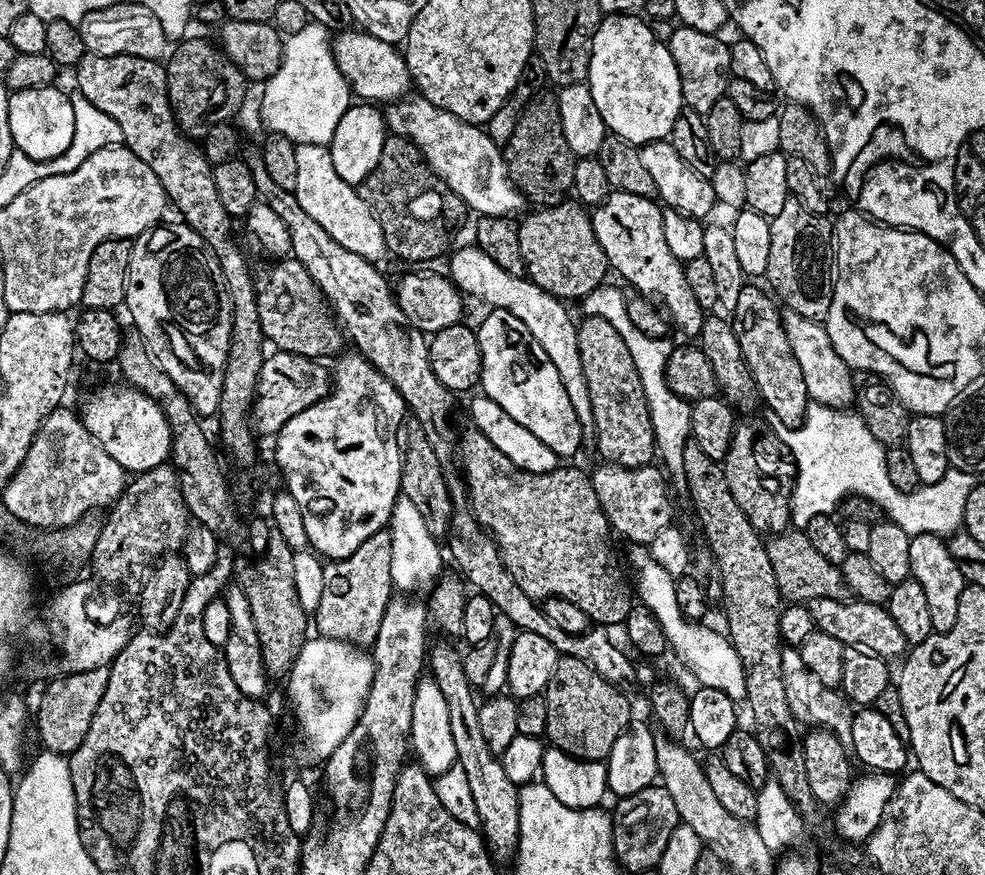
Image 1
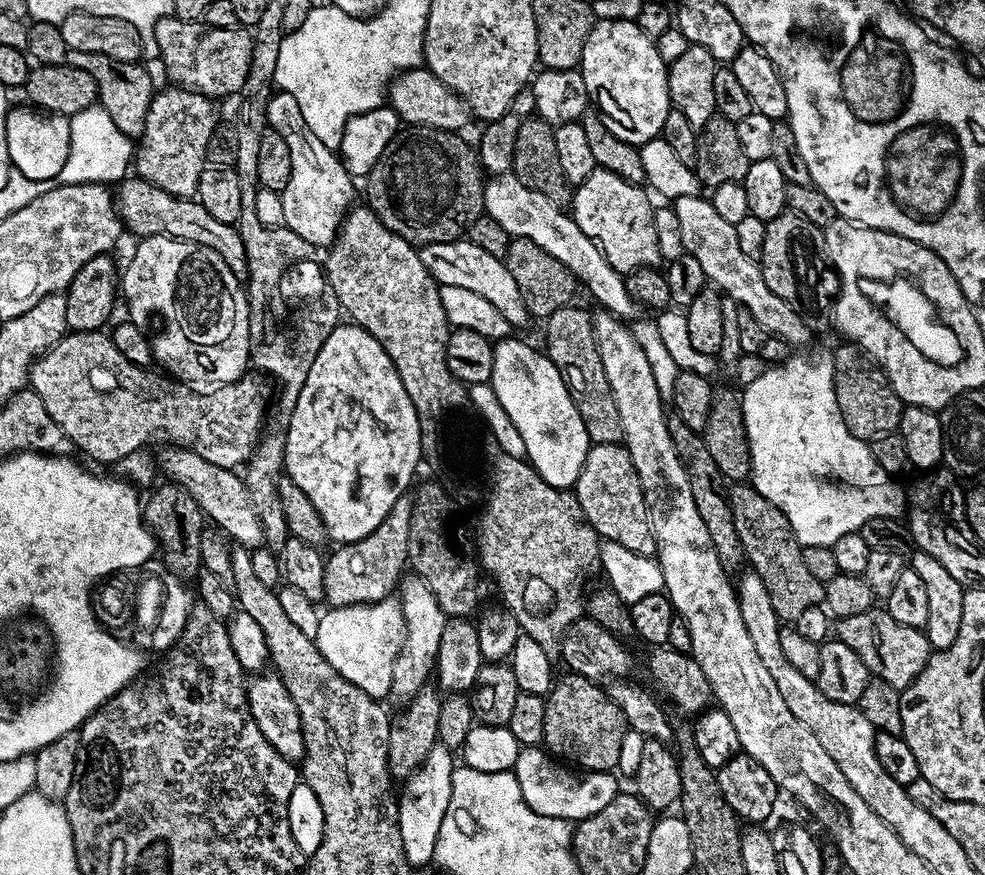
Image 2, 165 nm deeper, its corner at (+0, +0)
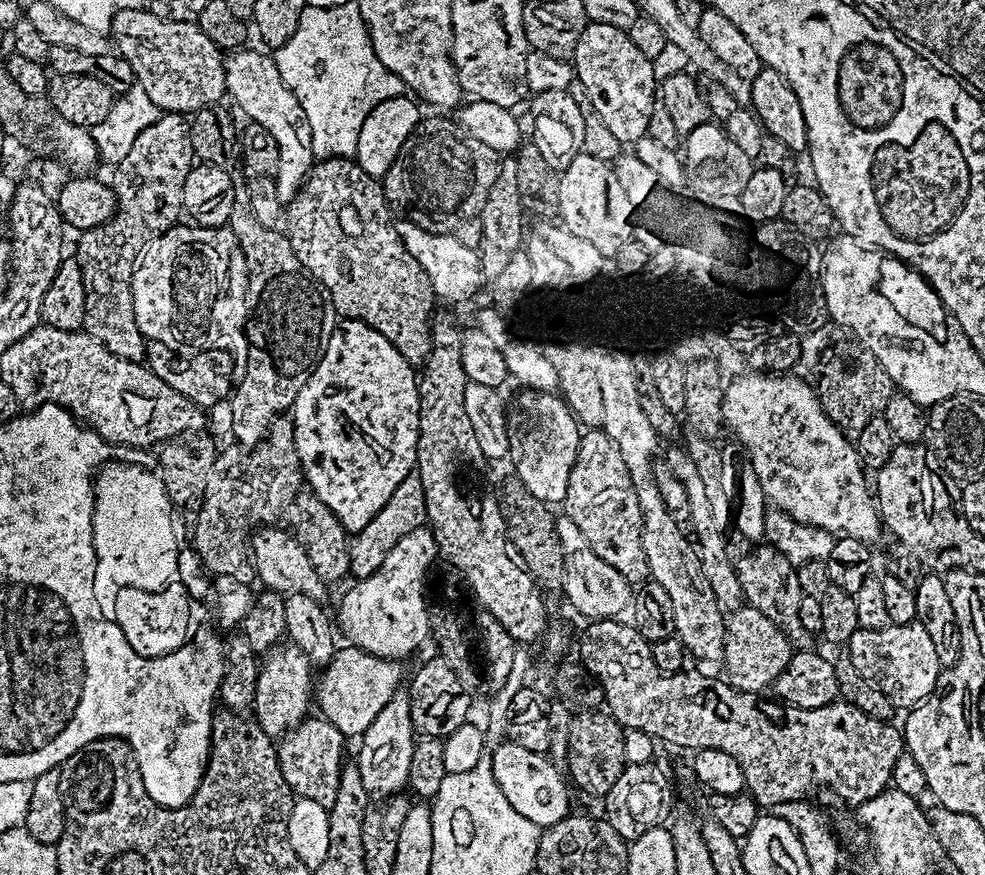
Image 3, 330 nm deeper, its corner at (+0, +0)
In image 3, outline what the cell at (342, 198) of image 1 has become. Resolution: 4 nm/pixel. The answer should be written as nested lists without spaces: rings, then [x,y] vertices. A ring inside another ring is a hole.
[[[264,50],[246,51],[233,51],[224,61],[226,92],[230,100],[232,96],[233,102],[249,116],[247,119],[251,123],[264,127],[278,142],[279,169],[275,181],[278,186],[278,198],[287,206],[314,167],[310,126],[306,122],[298,98],[288,89],[286,82],[282,82],[282,74],[278,74],[275,59]]]

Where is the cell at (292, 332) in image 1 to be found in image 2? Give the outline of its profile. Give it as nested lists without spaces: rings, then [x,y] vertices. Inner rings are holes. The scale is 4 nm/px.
[[[137,176],[125,177],[117,185],[114,201],[120,221],[125,229],[136,234],[136,237],[168,236],[174,237],[175,240],[206,246],[214,250],[238,278],[247,275],[248,259],[239,229],[233,224],[219,222],[218,218],[211,217],[200,201],[171,195],[161,187],[156,187]]]

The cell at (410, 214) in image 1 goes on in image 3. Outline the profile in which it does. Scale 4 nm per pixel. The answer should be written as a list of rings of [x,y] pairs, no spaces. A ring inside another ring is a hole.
[[[432,114],[429,118],[421,119],[415,130],[402,142],[402,150],[398,150],[398,158],[386,170],[382,177],[384,196],[388,200],[388,207],[393,213],[403,219],[414,222],[414,226],[422,226],[422,230],[439,232],[441,234],[455,233],[458,222],[466,222],[466,218],[479,216],[482,206],[490,195],[490,188],[498,177],[501,153],[495,152],[490,146],[478,142],[466,130],[460,128],[455,119],[443,120],[443,115]]]

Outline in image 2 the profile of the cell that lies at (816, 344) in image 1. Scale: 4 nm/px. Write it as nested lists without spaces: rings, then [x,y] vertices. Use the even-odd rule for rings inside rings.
[[[703,195],[678,198],[674,202],[678,230],[682,230],[682,246],[685,253],[698,258],[702,270],[706,270],[709,281],[723,295],[734,298],[741,305],[743,311],[748,312],[761,324],[764,329],[787,340],[789,345],[804,344],[810,339],[806,322],[802,322],[799,311],[788,304],[780,292],[770,290],[764,281],[764,268],[757,261],[752,260],[738,246],[736,226],[718,218],[718,210],[714,210],[711,199]]]

